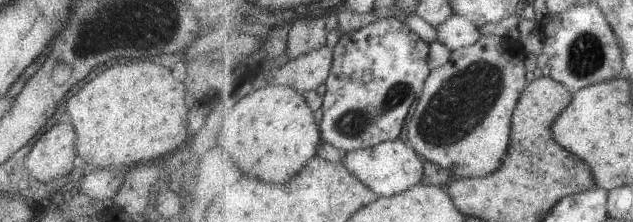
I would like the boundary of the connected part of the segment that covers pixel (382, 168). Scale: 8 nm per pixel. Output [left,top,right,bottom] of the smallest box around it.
[344,139,424,197]

